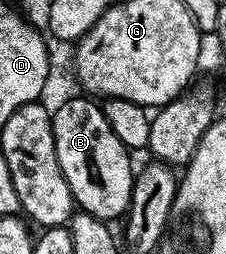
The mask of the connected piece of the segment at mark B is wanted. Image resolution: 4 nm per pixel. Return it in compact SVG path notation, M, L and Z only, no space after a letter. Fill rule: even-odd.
M80 96L84 98L68 98L64 103L61 104L57 110L54 110L52 114L52 131L54 132L54 144L56 145L56 151L58 152L58 164L62 168L62 172L66 176L68 181L68 187L72 193L73 203L83 213L92 214L94 217L101 220L109 220L108 218L117 218L117 220L123 219L128 213L128 206L132 203L132 184L134 181L134 169L132 170L132 162L130 157L130 151L127 146L122 144L122 140L118 140L118 136L114 136L114 132L110 128L110 124L106 120L103 109L99 105L95 106L93 99L88 96Z

